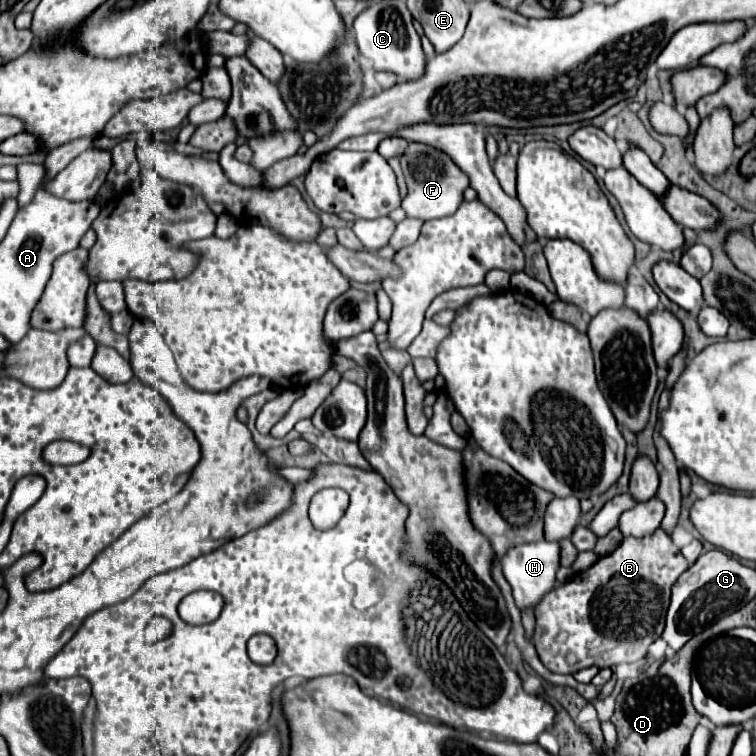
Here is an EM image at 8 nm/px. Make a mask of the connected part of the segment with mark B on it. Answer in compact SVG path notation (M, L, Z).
M657 529L653 535L647 535L643 539L625 537L613 553L601 557L591 569L575 575L569 583L559 585L557 589L547 593L537 605L533 643L539 659L553 673L577 673L587 667L605 669L645 659L649 645L663 633L671 587L687 567L689 565L685 557L663 529Z

